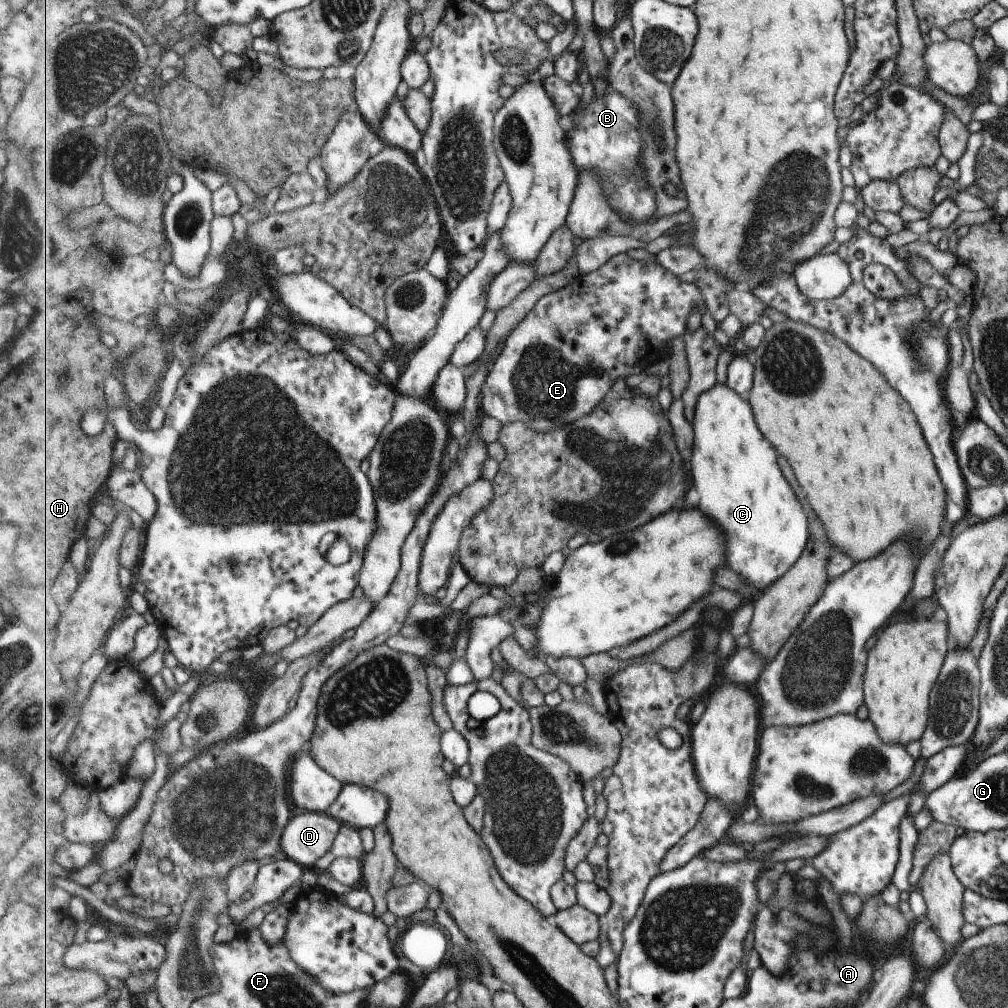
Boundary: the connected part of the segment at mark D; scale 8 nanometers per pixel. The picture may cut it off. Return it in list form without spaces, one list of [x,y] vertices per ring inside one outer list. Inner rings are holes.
[[[297,811],[283,831],[286,856],[307,869],[315,869],[319,858],[331,851],[343,823],[327,812]]]

